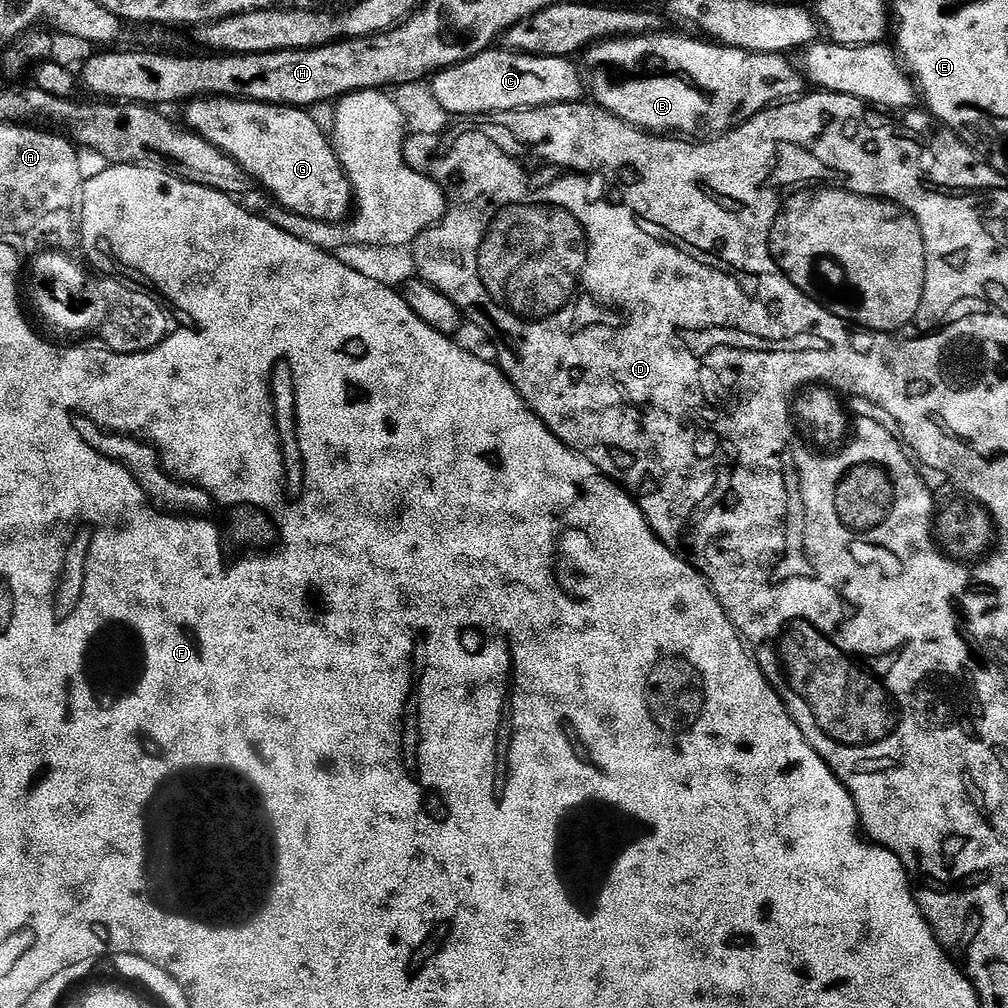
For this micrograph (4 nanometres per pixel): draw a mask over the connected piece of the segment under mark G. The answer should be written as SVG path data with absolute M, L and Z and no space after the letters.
M227 95L216 96L213 100L190 101L187 127L220 148L240 167L245 177L255 180L257 185L260 185L280 206L307 214L327 213L332 208L331 204L339 198L340 191L345 191L346 177L331 139L326 135L325 129L324 132L320 129L319 122L308 113L311 111L300 106L273 104L267 100Z

